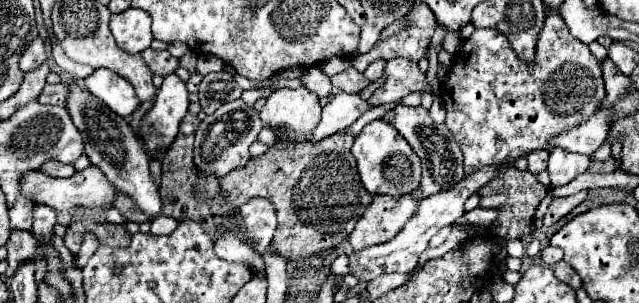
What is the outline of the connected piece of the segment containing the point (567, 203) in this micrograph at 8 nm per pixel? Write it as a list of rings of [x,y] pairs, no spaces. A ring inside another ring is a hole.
[[[578,192],[576,196],[568,196],[568,198],[556,198],[550,202],[546,214],[544,214],[544,226],[552,226],[556,224],[560,218],[564,218],[566,214],[570,214],[572,208],[576,208],[584,198],[586,198],[588,192]]]

